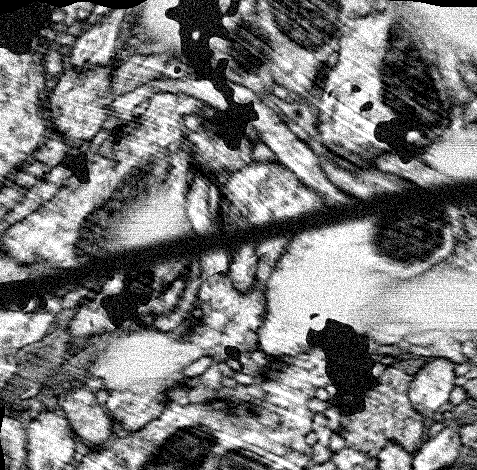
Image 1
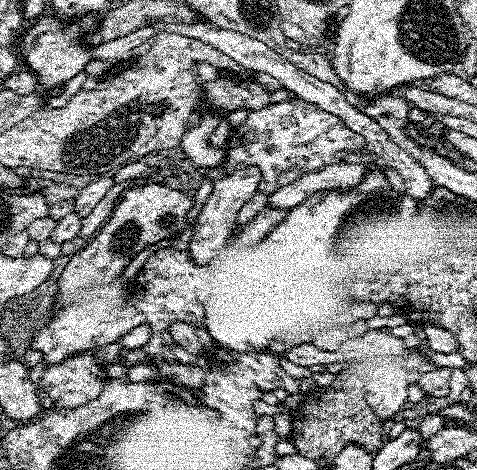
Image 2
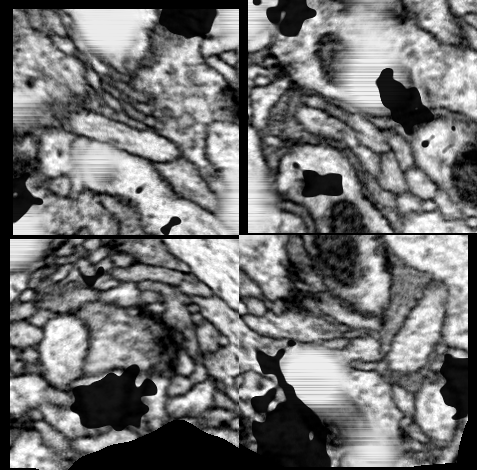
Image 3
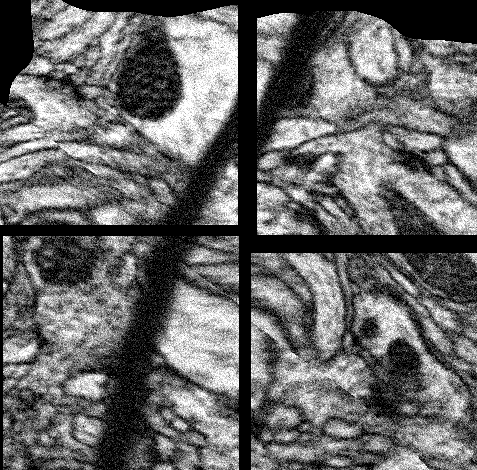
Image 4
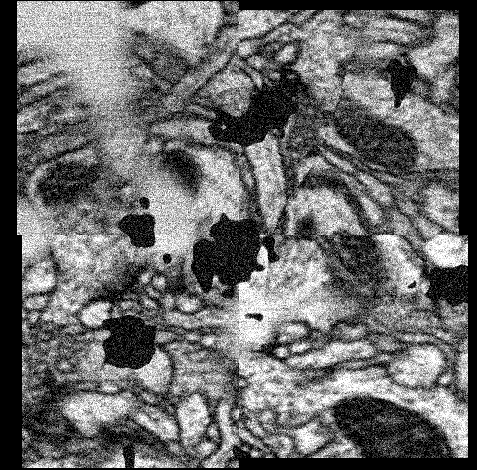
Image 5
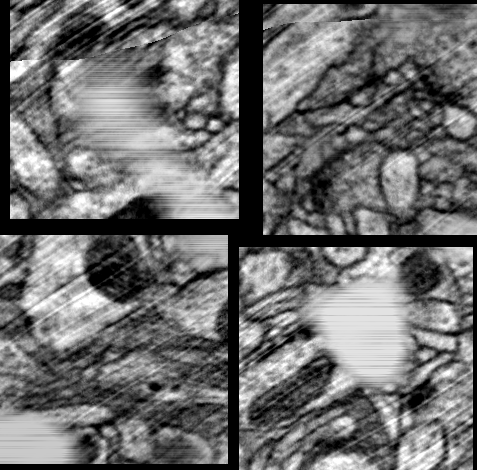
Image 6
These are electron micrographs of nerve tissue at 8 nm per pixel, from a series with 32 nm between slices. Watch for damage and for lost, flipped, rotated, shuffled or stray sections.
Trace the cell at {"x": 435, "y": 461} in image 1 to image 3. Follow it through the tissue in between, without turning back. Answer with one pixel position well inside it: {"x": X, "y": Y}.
{"x": 69, "y": 422}

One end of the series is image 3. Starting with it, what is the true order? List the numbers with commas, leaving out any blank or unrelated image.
3, 6, 5, 4, 2, 1

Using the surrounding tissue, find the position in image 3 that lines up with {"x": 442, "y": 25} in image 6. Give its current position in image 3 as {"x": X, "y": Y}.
{"x": 58, "y": 196}

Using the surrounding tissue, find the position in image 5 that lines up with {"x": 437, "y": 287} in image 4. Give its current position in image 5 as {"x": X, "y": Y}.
{"x": 377, "y": 162}

